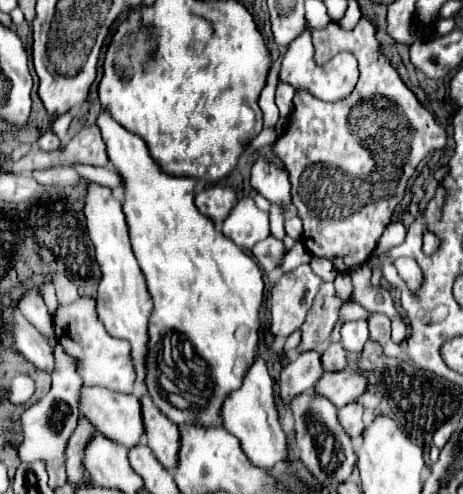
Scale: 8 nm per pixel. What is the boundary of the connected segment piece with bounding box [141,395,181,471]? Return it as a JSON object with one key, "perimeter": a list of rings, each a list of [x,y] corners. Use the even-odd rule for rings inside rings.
{"perimeter":[[[149,395],[141,397],[143,405],[143,421],[145,421],[145,437],[147,445],[153,449],[159,463],[173,471],[177,467],[177,455],[179,455],[179,425],[169,421],[151,401]]]}

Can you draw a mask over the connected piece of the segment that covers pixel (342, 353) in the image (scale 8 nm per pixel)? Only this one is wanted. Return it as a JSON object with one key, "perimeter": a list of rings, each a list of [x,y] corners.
{"perimeter":[[[329,343],[329,345],[325,345],[323,347],[323,355],[321,355],[321,361],[323,361],[323,369],[325,371],[335,371],[335,359],[339,359],[341,363],[339,363],[339,369],[343,369],[345,367],[345,359],[347,357],[347,351],[343,349],[343,345],[341,343]]]}

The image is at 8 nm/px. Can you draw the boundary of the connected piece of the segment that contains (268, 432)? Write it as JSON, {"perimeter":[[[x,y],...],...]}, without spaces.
{"perimeter":[[[257,357],[247,373],[247,379],[243,381],[243,387],[233,391],[223,403],[223,427],[241,441],[241,449],[249,461],[261,469],[273,469],[277,461],[285,461],[289,455],[287,437],[279,423],[279,413],[273,397],[273,381],[267,373],[265,361]]]}

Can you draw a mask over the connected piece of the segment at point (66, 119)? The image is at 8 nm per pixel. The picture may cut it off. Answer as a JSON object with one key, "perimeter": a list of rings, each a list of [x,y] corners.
{"perimeter":[[[71,112],[65,113],[60,117],[58,117],[55,120],[55,123],[53,123],[53,127],[51,127],[51,129],[53,129],[53,131],[55,131],[57,135],[59,135],[59,137],[61,137],[60,149],[64,149],[65,143],[68,143],[70,141],[68,129],[71,120],[72,120],[72,113]]]}

